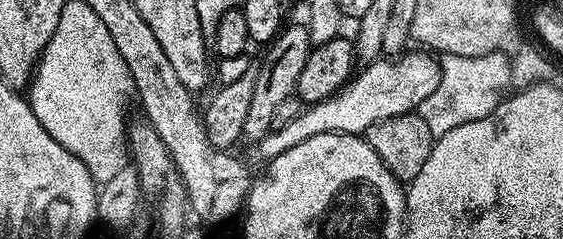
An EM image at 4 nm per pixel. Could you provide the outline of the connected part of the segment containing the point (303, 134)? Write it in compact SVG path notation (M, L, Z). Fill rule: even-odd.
M420 49L414 50L416 51L409 50L399 57L381 57L375 63L367 64L360 76L357 74L348 86L331 99L311 104L282 129L269 131L267 137L258 144L261 157L264 161L270 161L286 153L286 149L302 145L302 141L310 137L331 131L341 135L363 136L370 125L386 121L386 117L398 117L415 112L422 105L422 101L430 97L434 79L433 76L420 72L420 66L431 65L433 56Z

